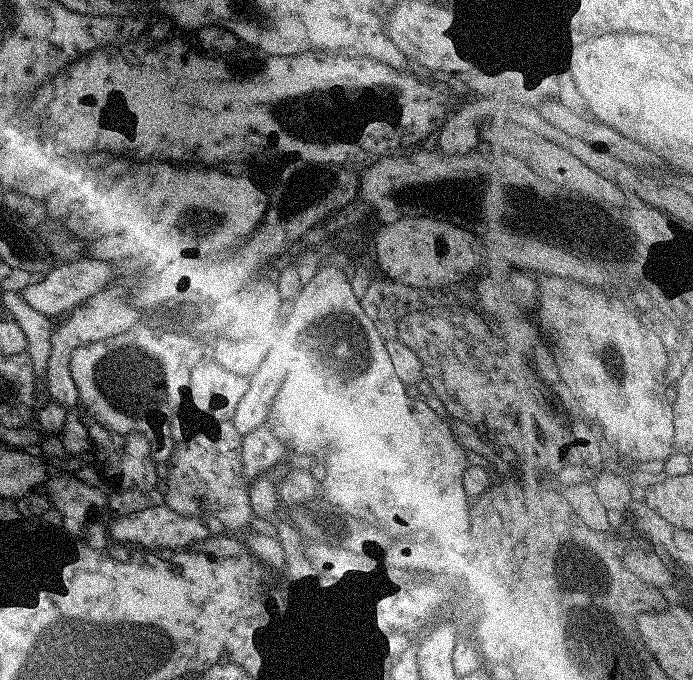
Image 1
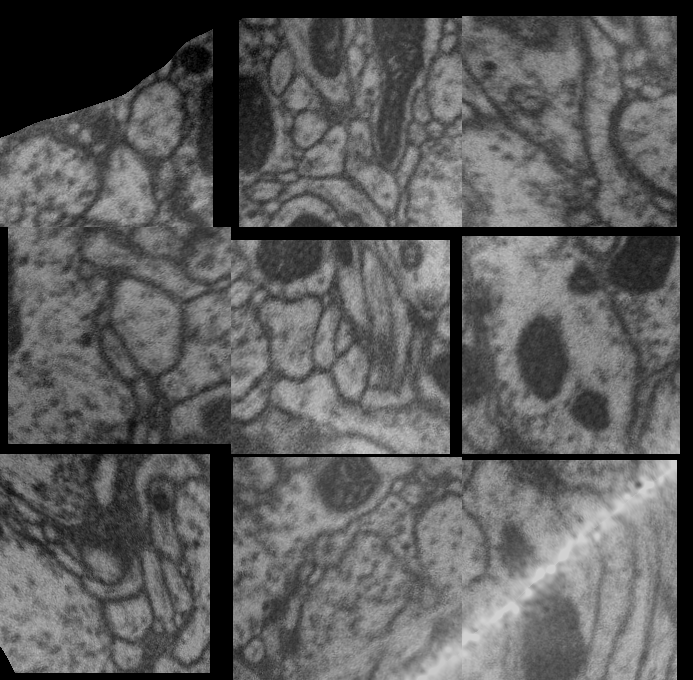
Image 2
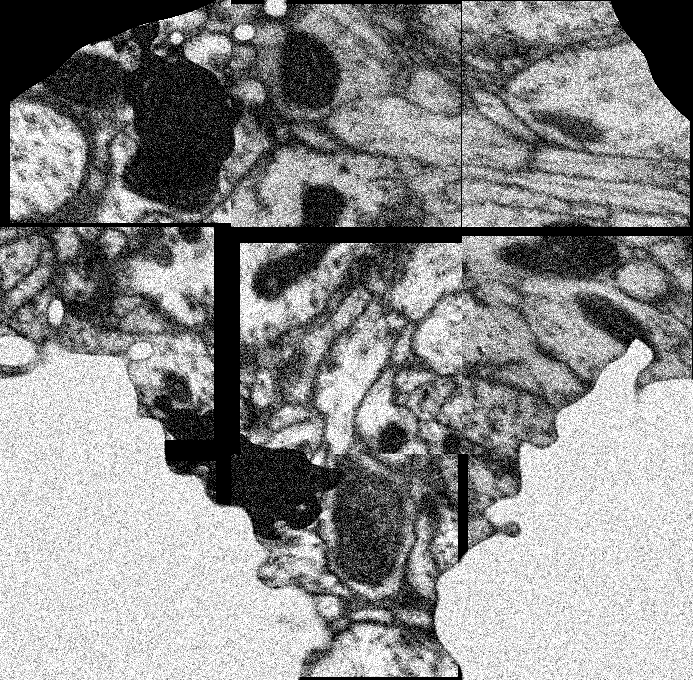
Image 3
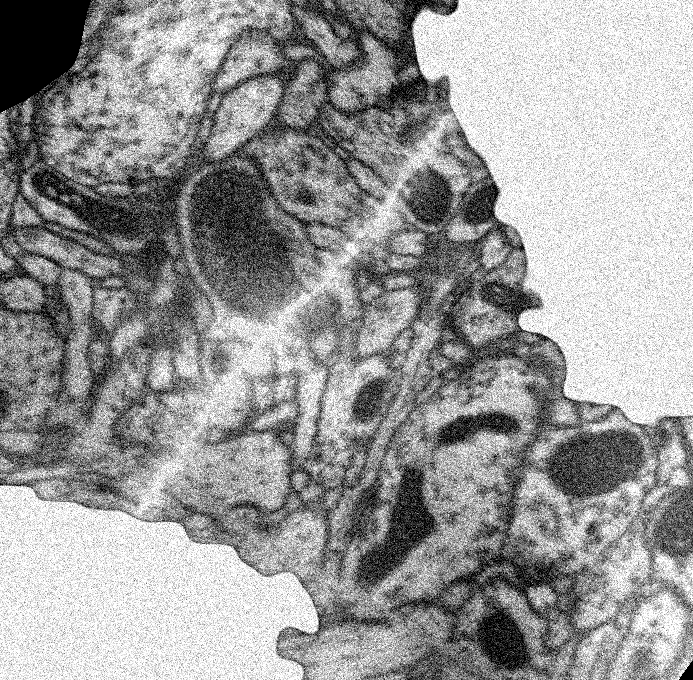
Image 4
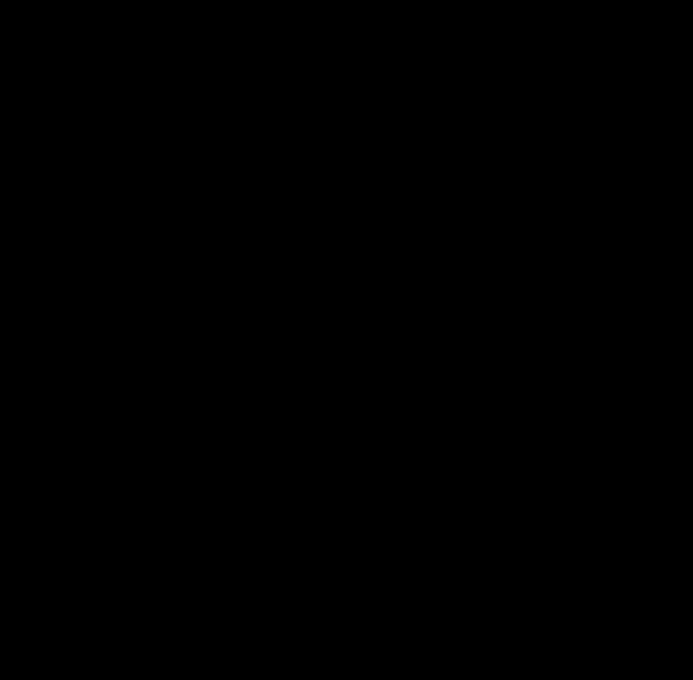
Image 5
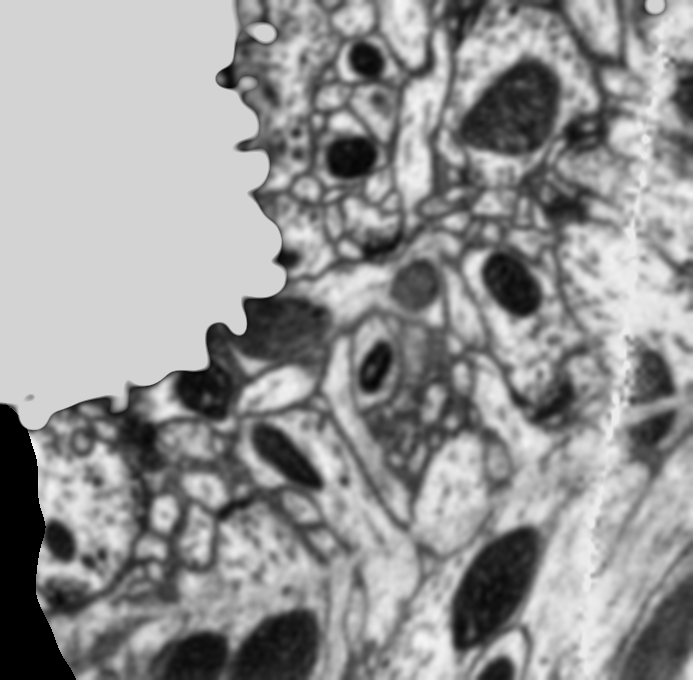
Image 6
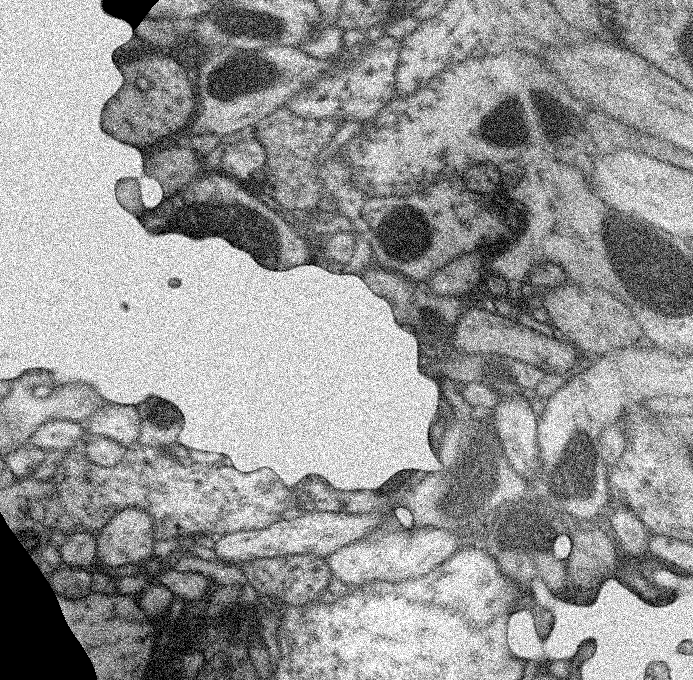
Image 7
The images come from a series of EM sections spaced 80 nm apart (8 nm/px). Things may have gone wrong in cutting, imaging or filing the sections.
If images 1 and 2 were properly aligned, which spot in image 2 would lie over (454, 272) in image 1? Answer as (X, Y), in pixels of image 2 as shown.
(450, 569)

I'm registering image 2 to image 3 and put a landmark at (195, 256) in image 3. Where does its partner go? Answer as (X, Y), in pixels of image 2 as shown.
(548, 292)

